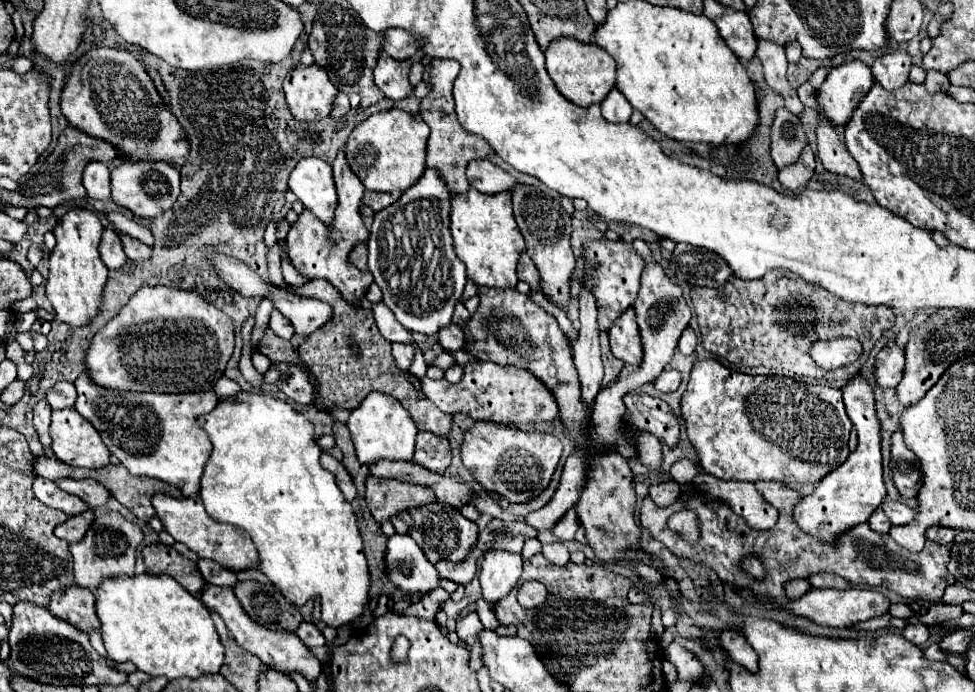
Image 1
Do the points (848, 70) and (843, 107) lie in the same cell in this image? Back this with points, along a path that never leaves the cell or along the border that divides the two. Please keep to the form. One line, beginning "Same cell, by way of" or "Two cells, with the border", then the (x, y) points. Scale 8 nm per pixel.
Same cell, by way of (848, 86)

